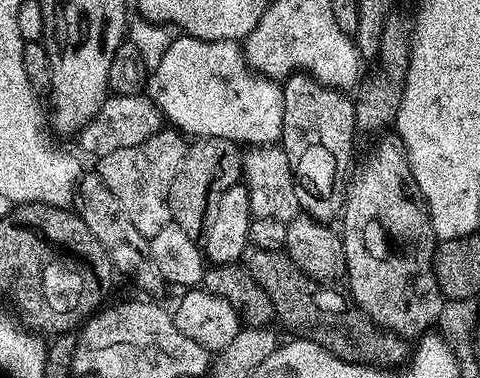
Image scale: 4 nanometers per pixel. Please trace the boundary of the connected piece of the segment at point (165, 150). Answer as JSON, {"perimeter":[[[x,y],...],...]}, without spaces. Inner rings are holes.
{"perimeter":[[[178,130],[170,132],[155,131],[152,138],[140,142],[140,146],[124,146],[120,150],[112,150],[112,154],[101,157],[97,161],[96,172],[103,182],[116,194],[119,202],[134,217],[140,234],[148,238],[160,234],[164,226],[172,222],[172,189],[182,162],[186,159],[187,141]]]}

